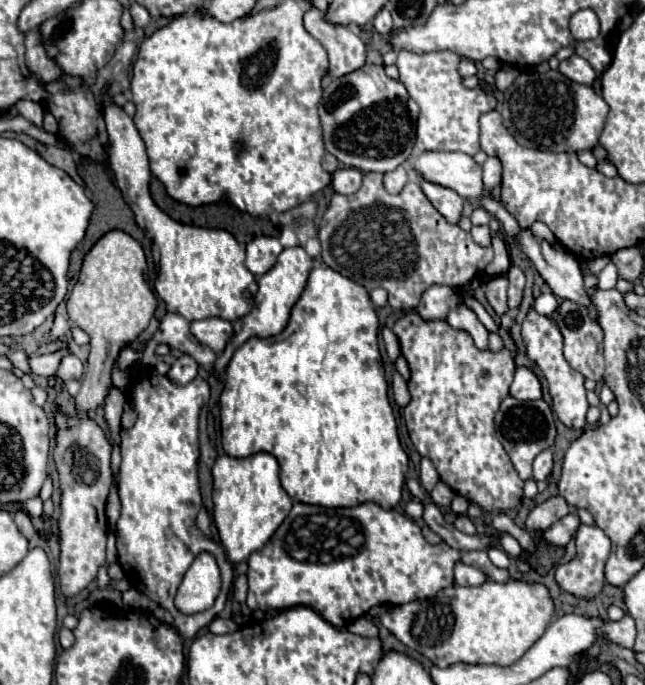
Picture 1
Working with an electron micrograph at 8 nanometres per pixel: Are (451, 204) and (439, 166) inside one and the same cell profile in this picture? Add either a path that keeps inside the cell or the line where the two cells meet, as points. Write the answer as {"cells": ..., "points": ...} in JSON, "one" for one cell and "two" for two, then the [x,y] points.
{"cells":"two","points":[[418,177],[424,178],[425,181],[432,182],[433,185],[444,186],[445,189],[454,190],[456,194],[459,194],[463,199],[465,199]]}

